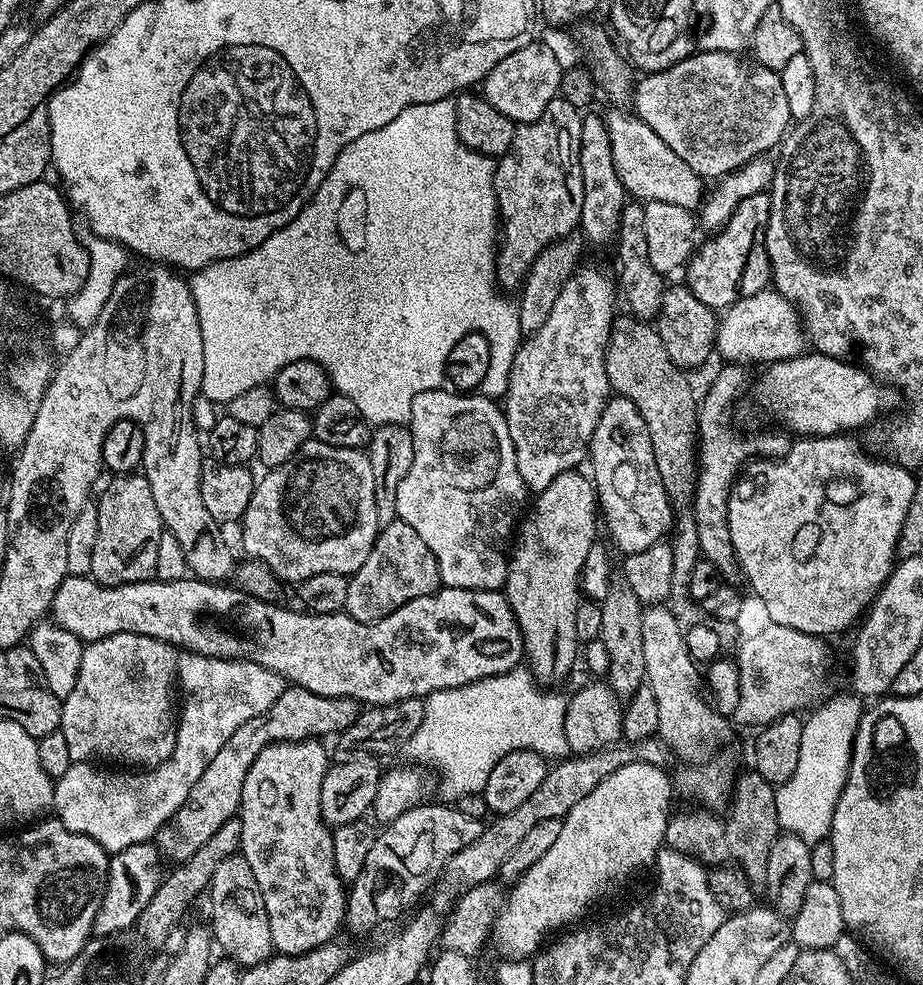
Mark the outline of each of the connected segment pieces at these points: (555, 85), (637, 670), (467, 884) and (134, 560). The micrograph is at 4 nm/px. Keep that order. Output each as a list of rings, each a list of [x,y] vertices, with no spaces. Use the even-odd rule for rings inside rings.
[[[533,42],[514,50],[514,54],[502,58],[502,62],[498,62],[494,70],[490,70],[490,74],[482,81],[482,95],[490,102],[490,106],[494,106],[494,110],[506,114],[506,118],[516,121],[517,125],[529,124],[534,122],[534,118],[538,118],[538,114],[542,114],[542,110],[546,110],[546,106],[552,100],[557,99],[561,71],[554,53],[550,51],[550,46],[542,42]]]
[[[620,574],[613,575],[608,583],[608,593],[600,604],[602,626],[599,639],[605,643],[606,653],[609,654],[609,670],[606,682],[621,698],[634,695],[645,683],[646,663],[645,651],[642,650],[642,618],[644,608],[639,598],[634,594],[632,585]]]
[[[659,738],[643,740],[640,744],[621,742],[613,744],[611,748],[576,754],[553,763],[545,774],[545,780],[526,802],[515,807],[510,813],[497,815],[492,820],[493,824],[485,826],[482,834],[474,842],[470,842],[470,846],[458,850],[458,854],[450,858],[448,867],[442,873],[443,883],[453,884],[455,891],[462,893],[469,892],[479,884],[495,881],[499,877],[502,862],[510,858],[510,850],[514,850],[514,846],[518,846],[518,842],[522,842],[524,835],[534,826],[538,826],[538,822],[546,822],[546,818],[564,817],[570,810],[574,810],[576,803],[586,798],[586,794],[590,794],[590,790],[594,790],[594,786],[598,786],[598,782],[602,782],[602,778],[610,778],[614,770],[635,760],[647,764],[667,765],[667,760],[670,760],[668,746]]]
[[[116,474],[95,501],[98,514],[98,538],[94,541],[94,558],[90,561],[93,580],[106,586],[122,586],[151,580],[156,574],[158,542],[165,526],[154,506],[150,482],[142,474]]]

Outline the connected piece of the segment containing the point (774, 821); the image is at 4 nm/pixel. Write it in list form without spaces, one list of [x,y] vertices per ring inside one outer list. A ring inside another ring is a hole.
[[[754,770],[741,771],[736,777],[728,806],[725,816],[715,816],[712,813],[715,811],[704,806],[688,806],[685,812],[673,811],[668,817],[665,845],[687,852],[705,866],[736,865],[753,889],[763,889],[766,866],[770,862],[770,846],[782,832],[778,822],[776,788]]]

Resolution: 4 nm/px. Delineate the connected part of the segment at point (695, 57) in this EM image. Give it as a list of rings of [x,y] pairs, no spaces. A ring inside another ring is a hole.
[[[700,50],[665,72],[649,72],[635,81],[630,104],[636,107],[636,119],[646,122],[646,126],[650,126],[650,130],[654,130],[654,134],[658,134],[658,138],[662,138],[662,142],[666,142],[666,146],[670,146],[670,150],[701,178],[726,176],[743,164],[768,154],[772,147],[773,151],[794,120],[782,90],[780,73],[740,59],[744,58],[731,52]]]

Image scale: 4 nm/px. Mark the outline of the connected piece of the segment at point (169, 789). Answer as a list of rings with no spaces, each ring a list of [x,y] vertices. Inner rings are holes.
[[[187,650],[181,651],[176,657],[176,678],[178,681],[179,695],[180,692],[184,695],[184,709],[181,712],[179,709],[178,712],[174,754],[169,760],[162,762],[157,768],[149,768],[147,770],[113,770],[111,767],[97,766],[92,762],[73,762],[70,770],[66,770],[66,774],[55,777],[54,783],[56,789],[54,790],[54,802],[52,803],[52,812],[54,813],[55,819],[60,820],[62,826],[66,826],[66,830],[70,830],[74,834],[82,834],[86,838],[94,838],[94,842],[98,842],[98,846],[105,848],[109,854],[126,850],[126,846],[149,843],[155,837],[156,833],[160,831],[160,827],[180,809],[182,802],[186,802],[190,790],[194,790],[194,782],[198,782],[198,778],[202,778],[202,770],[206,770],[206,766],[210,766],[214,754],[218,754],[218,750],[222,750],[222,746],[226,746],[226,742],[230,739],[230,734],[234,734],[234,730],[238,730],[238,726],[244,725],[245,722],[250,722],[250,718],[258,718],[258,714],[270,710],[270,706],[274,706],[274,702],[283,694],[286,687],[284,677],[278,675],[277,672],[266,670],[262,666],[258,666],[249,660],[223,660],[222,658],[203,656],[197,652]]]

